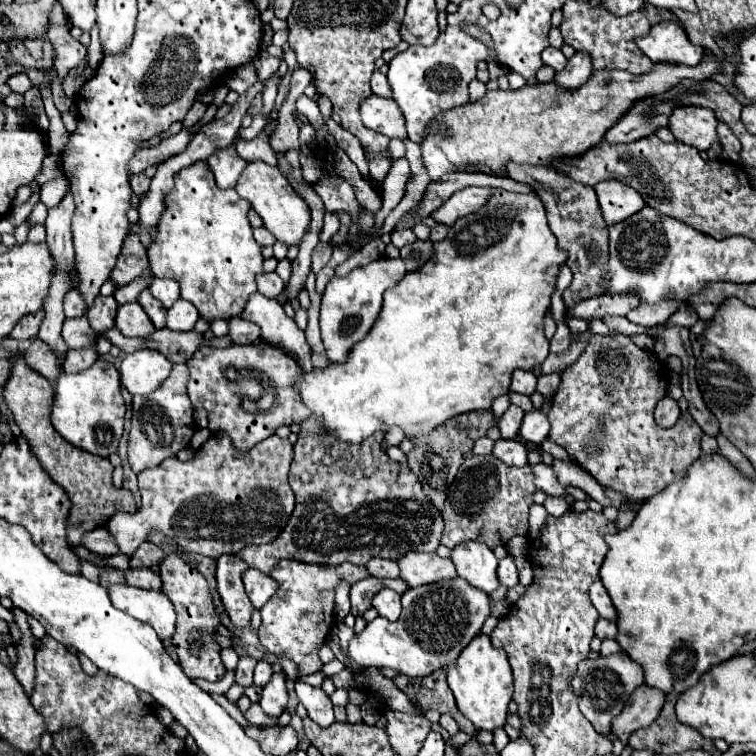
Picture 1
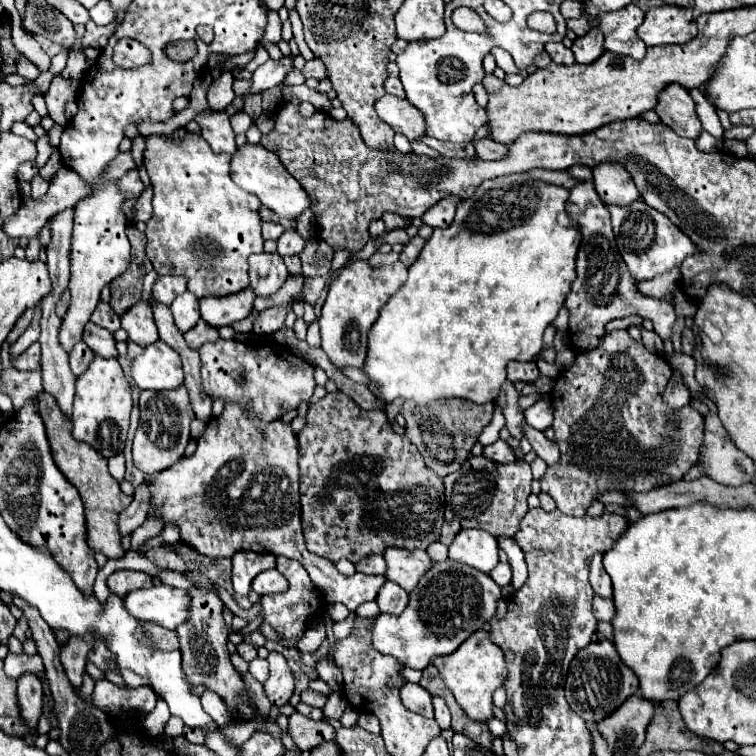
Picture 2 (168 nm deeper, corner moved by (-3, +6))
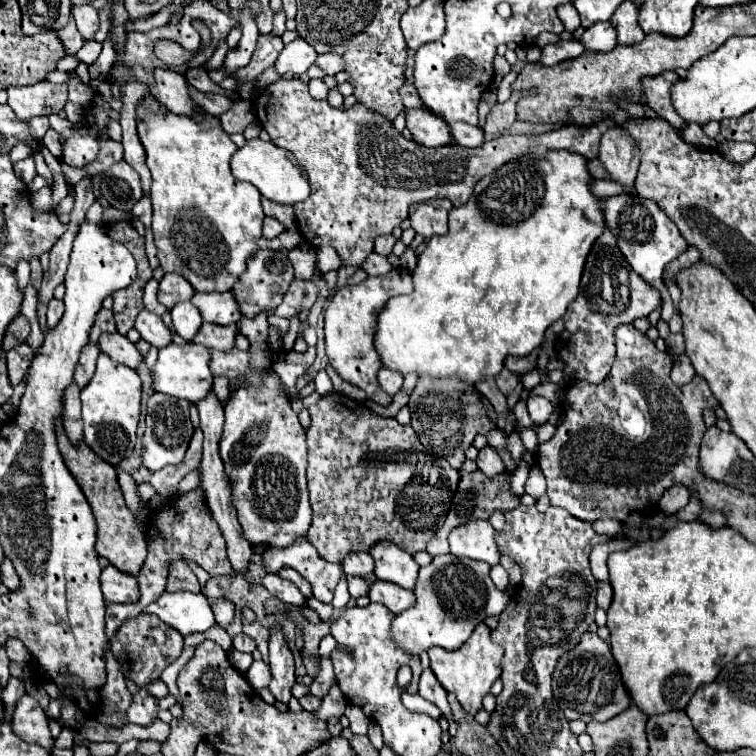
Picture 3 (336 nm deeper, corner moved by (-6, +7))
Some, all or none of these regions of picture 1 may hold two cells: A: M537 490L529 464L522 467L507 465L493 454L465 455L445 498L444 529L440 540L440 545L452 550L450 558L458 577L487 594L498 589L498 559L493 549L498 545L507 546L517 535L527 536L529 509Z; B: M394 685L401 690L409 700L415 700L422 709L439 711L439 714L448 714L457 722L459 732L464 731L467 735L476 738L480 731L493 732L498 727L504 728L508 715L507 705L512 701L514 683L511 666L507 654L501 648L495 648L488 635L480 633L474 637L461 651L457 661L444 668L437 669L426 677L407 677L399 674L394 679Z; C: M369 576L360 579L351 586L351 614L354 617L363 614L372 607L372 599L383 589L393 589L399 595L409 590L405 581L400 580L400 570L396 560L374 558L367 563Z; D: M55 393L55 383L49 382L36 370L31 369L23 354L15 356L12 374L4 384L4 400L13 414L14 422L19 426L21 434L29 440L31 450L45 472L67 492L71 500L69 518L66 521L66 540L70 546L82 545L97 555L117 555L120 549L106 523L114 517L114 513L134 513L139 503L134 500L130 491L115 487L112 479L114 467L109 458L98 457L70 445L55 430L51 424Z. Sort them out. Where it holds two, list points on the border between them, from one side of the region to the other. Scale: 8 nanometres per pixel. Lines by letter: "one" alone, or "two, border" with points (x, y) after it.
A: two, border (451, 549), (460, 542), (478, 540), (484, 542), (492, 550)
B: two, border (444, 667), (446, 683), (452, 692), (456, 707), (479, 732)
C: two, border (369, 576), (384, 577), (398, 578)
D: two, border (105, 524), (87, 531), (81, 537), (82, 544)

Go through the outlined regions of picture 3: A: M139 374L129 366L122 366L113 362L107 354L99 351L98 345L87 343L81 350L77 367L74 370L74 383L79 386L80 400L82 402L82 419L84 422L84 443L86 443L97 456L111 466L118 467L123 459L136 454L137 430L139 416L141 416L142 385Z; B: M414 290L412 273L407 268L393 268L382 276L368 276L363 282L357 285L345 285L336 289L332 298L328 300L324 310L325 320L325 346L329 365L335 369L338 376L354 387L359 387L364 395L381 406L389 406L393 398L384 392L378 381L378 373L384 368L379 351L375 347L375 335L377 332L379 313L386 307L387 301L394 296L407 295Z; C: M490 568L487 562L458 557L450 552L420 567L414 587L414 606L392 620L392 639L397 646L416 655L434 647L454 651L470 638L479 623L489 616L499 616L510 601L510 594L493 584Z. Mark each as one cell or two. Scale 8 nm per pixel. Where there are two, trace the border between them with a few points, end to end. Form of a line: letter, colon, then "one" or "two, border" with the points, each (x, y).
A: two, border (100, 352), (96, 357), (95, 368), (90, 380), (80, 389)
B: one
C: one

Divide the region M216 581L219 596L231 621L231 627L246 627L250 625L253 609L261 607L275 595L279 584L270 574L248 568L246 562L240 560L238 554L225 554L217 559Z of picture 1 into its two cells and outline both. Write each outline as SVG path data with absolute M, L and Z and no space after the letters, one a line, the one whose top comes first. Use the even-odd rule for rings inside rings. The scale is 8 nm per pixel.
M225 554L217 559L216 581L219 596L222 599L222 604L226 609L231 621L231 627L246 627L250 625L250 619L254 609L249 597L244 588L242 580L243 573L247 570L246 562L240 560L238 554Z
M247 568L243 573L244 588L254 608L261 607L275 595L279 584L270 574L258 571L255 568Z

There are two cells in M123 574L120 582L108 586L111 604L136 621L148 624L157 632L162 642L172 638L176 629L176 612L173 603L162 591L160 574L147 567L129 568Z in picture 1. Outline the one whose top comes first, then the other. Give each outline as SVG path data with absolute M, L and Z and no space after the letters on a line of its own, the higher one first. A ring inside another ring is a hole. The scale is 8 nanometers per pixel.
M129 568L123 574L122 580L126 585L146 590L162 590L160 574L152 571L151 568Z
M120 580L117 584L109 585L108 592L111 604L113 604L114 607L127 613L127 615L130 615L130 617L133 617L136 621L148 624L157 632L162 642L172 638L176 629L176 612L173 603L171 603L169 597L165 596L162 590L139 589L126 585L123 580Z

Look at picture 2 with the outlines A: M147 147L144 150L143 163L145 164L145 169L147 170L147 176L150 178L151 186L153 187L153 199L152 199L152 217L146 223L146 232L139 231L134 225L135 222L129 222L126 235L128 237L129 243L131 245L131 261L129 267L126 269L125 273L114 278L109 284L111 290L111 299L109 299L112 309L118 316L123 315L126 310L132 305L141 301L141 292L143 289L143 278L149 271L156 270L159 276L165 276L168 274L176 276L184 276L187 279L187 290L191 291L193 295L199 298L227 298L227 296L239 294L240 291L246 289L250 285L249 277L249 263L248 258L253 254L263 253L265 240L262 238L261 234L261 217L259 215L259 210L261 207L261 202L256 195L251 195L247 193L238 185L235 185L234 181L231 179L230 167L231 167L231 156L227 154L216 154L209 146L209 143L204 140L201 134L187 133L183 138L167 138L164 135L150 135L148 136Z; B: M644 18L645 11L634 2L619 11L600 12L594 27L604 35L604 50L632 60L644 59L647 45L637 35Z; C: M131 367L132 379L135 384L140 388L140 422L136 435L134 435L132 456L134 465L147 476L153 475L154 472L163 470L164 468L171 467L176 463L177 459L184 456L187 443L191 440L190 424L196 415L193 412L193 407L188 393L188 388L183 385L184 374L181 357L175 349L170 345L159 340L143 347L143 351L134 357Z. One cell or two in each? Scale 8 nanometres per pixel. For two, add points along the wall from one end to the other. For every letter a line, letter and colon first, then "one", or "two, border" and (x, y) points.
A: two, border (145, 233), (144, 251), (153, 269)
B: one
C: two, border (182, 384), (169, 389), (142, 390)

